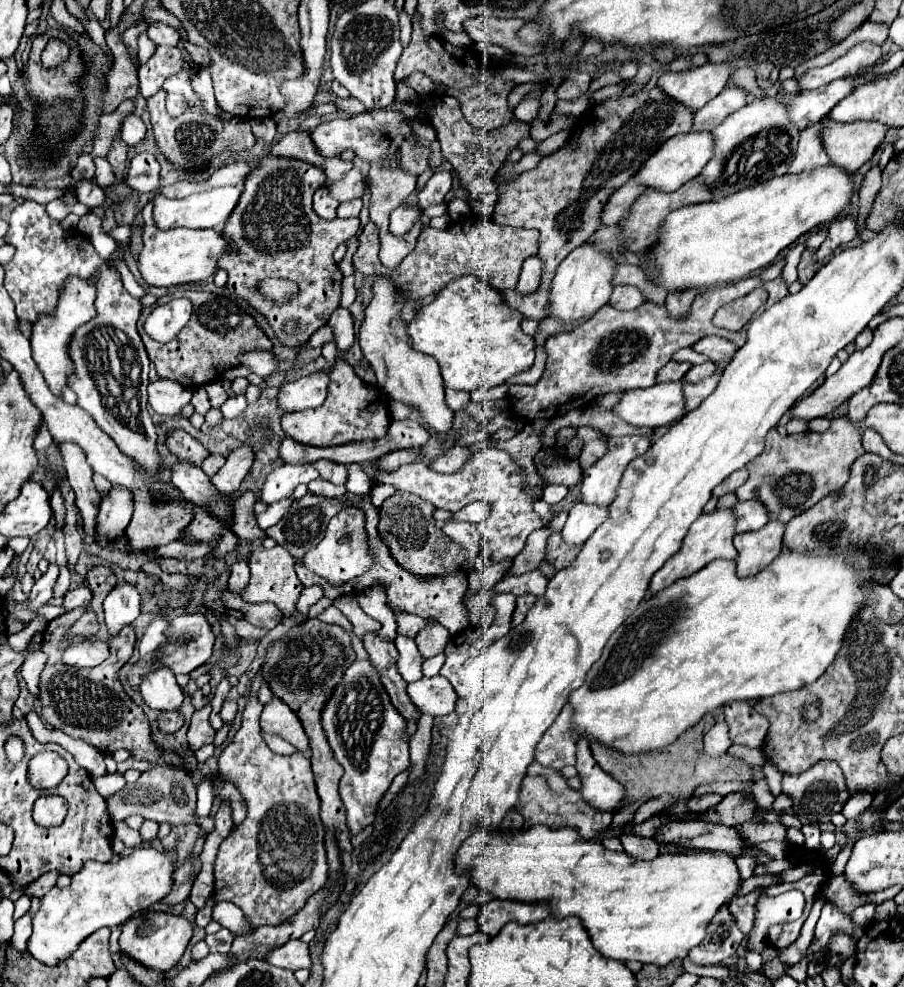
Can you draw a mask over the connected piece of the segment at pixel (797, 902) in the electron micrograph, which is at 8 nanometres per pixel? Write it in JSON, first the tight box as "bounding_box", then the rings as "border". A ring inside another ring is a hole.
{"bounding_box":[746,888,805,954],"border":[[[764,888],[756,902],[754,928],[746,942],[746,952],[760,954],[768,944],[768,928],[774,924],[786,924],[798,920],[805,908],[805,898],[800,891],[791,890],[776,897],[770,897]]]}

